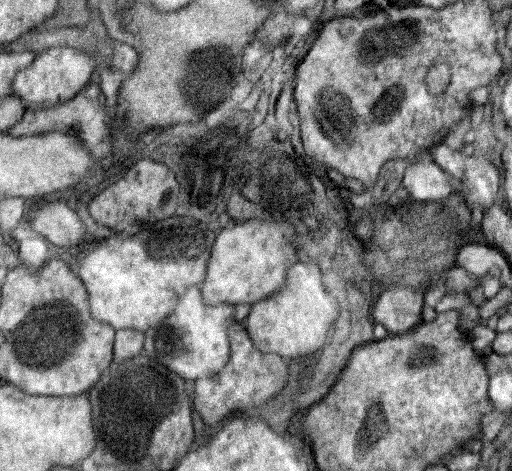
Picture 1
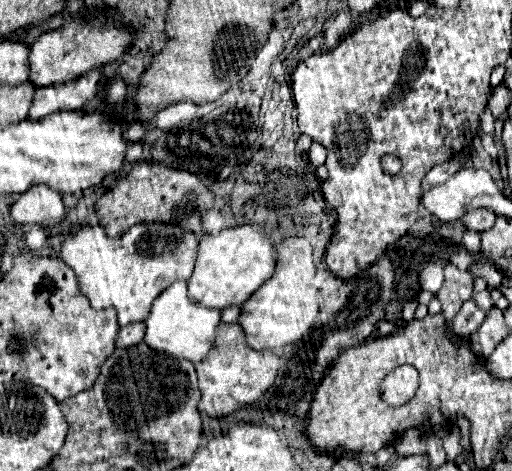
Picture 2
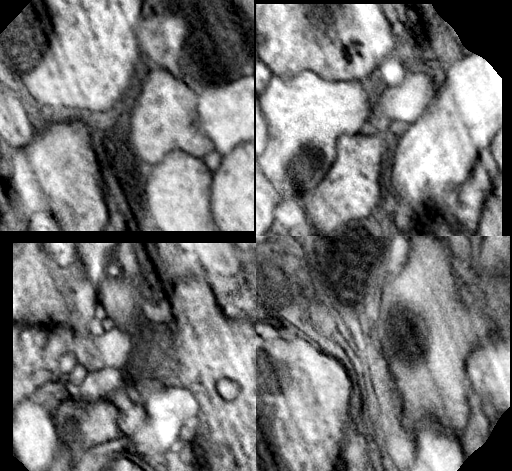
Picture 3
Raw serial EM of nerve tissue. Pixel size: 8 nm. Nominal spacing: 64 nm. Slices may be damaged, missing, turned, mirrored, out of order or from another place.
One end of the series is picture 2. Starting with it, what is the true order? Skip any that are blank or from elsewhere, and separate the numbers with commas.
2, 3, 1

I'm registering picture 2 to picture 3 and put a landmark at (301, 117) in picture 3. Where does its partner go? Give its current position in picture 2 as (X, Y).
(129, 278)

